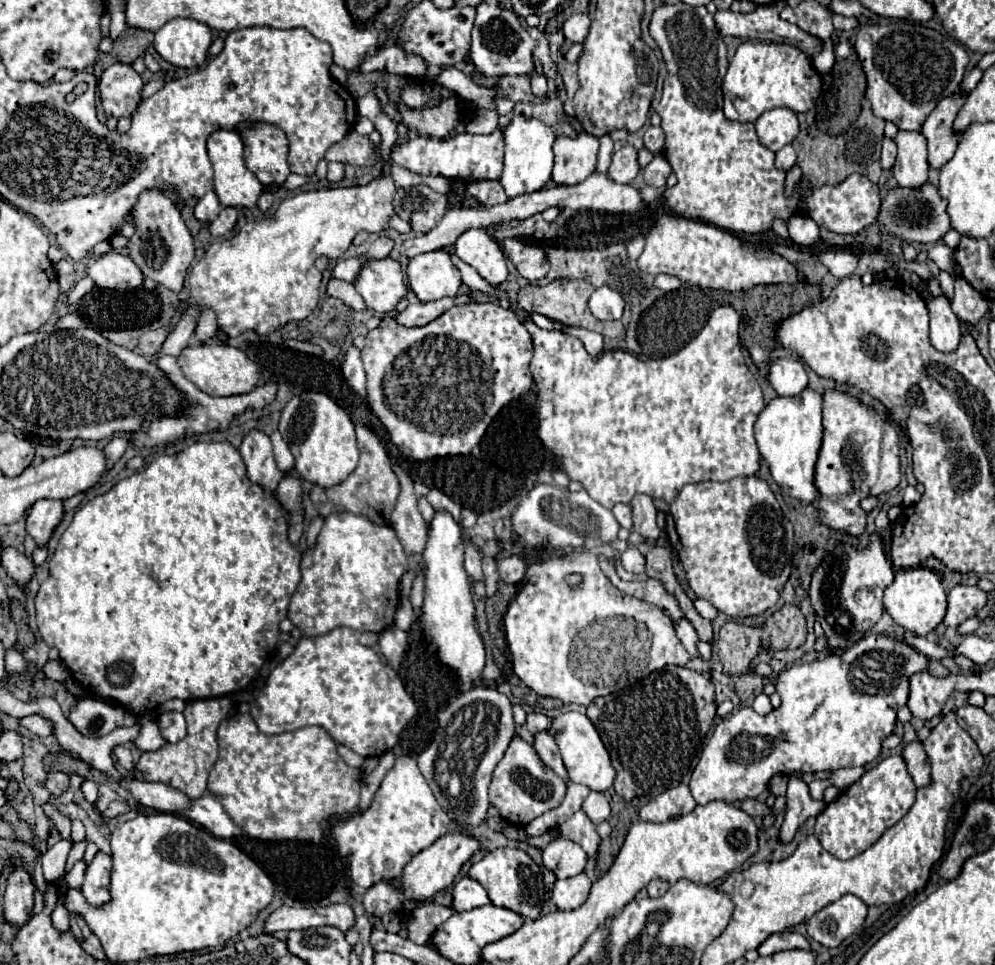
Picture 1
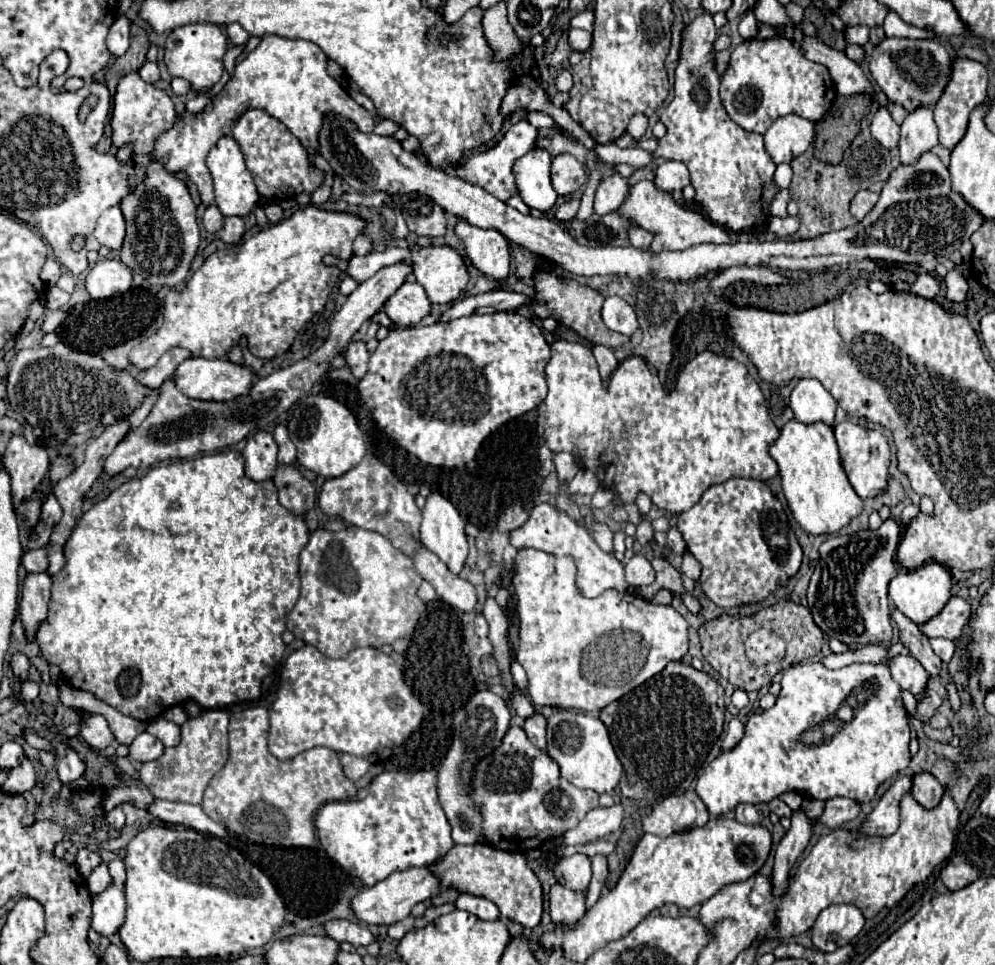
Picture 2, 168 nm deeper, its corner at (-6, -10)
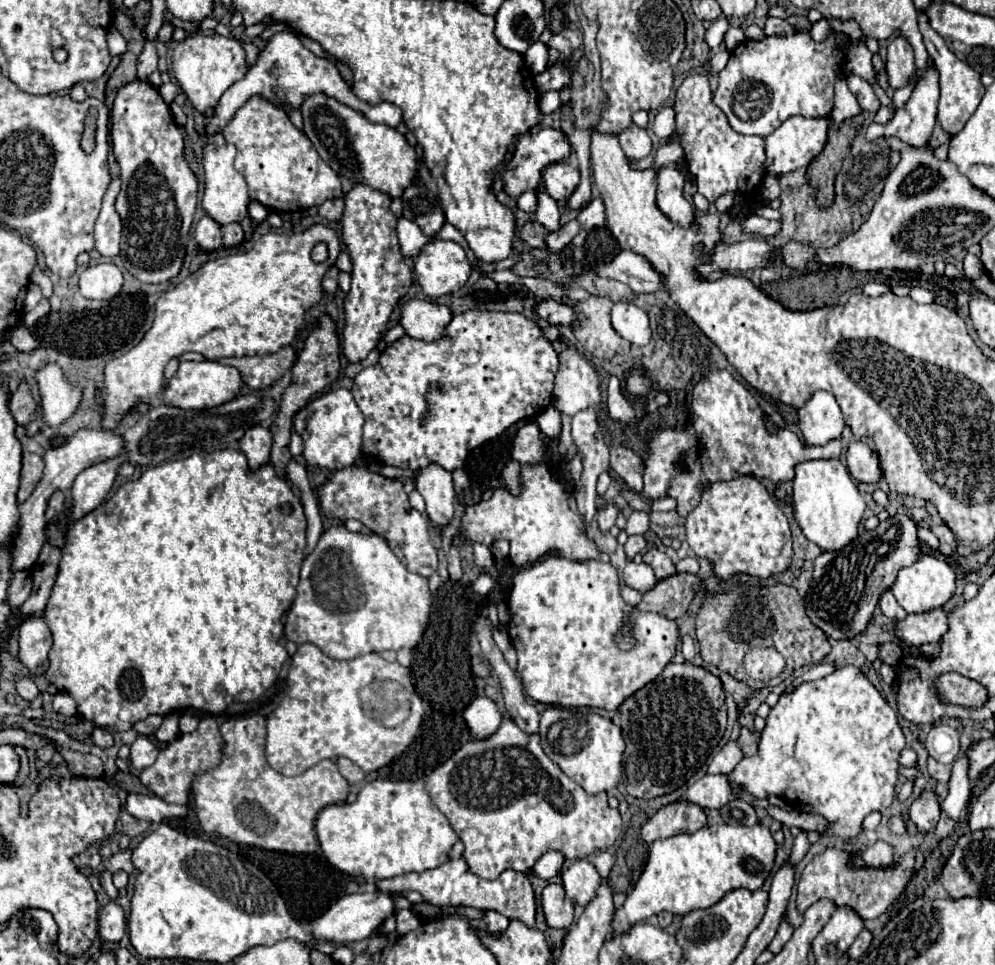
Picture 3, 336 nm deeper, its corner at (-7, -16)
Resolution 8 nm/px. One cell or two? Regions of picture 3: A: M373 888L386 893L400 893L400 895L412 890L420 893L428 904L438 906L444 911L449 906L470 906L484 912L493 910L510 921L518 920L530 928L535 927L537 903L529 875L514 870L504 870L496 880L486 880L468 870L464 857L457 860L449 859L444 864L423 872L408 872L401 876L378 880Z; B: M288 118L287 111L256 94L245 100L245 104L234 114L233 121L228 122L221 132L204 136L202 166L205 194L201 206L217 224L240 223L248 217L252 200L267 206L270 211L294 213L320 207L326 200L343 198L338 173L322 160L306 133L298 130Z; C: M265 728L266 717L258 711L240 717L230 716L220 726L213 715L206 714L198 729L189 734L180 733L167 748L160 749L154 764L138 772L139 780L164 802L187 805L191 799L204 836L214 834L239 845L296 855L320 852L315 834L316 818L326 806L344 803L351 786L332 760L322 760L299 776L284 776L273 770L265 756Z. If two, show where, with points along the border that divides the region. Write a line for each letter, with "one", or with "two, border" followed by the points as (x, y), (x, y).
A: one
B: two, border (221, 132), (223, 137), (235, 148), (233, 165), (243, 177), (251, 200)
C: two, border (219, 726), (223, 742), (219, 762), (210, 770), (200, 771), (193, 778), (190, 798)

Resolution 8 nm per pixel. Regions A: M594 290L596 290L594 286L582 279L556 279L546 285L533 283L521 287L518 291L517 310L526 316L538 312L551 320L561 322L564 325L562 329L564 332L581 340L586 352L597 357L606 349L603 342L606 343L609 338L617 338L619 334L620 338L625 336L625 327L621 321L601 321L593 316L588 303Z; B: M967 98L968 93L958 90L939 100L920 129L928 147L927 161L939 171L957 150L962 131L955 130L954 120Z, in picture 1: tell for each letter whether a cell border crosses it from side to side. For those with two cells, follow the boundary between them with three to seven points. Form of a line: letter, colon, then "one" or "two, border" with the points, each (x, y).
A: two, border (564, 327), (585, 327), (597, 331), (605, 340)
B: one

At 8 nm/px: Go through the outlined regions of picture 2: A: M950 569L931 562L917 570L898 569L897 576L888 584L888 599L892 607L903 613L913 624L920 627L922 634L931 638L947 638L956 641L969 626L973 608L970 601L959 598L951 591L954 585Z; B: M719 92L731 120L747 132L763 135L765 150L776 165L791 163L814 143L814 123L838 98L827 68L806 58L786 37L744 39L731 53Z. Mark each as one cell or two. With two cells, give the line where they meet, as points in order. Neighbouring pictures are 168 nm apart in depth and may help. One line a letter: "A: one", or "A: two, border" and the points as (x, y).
A: two, border (953, 593), (944, 606), (929, 621), (925, 621), (919, 626)
B: two, border (814, 122), (795, 113), (788, 113), (779, 117), (763, 135)

